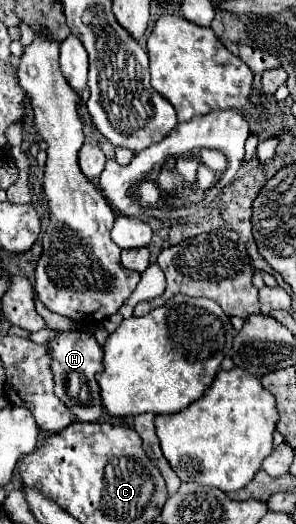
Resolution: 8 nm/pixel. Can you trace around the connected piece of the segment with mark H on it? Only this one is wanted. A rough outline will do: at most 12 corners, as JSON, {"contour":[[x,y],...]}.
{"contour":[[79,331],[49,341],[55,395],[77,421],[109,419],[103,349]]}

